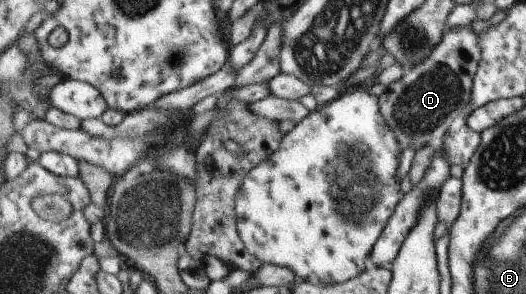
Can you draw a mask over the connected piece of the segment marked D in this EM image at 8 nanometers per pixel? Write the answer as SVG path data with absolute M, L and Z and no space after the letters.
M470 25L449 28L431 56L409 69L401 80L389 86L379 80L374 82L369 91L379 98L382 115L398 135L401 150L412 146L417 152L422 146L436 143L467 124L466 115L471 106L475 75L481 61L480 34Z

